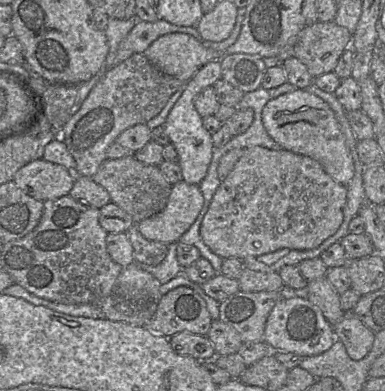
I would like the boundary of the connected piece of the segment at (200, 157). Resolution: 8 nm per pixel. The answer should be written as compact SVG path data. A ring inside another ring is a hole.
M211 61L202 66L194 76L185 83L182 95L169 112L164 131L170 139L178 154L178 164L182 172L182 180L188 184L199 185L207 174L212 155L213 144L210 134L202 124L202 117L194 106L196 96L205 88L210 87L221 79L220 61Z

